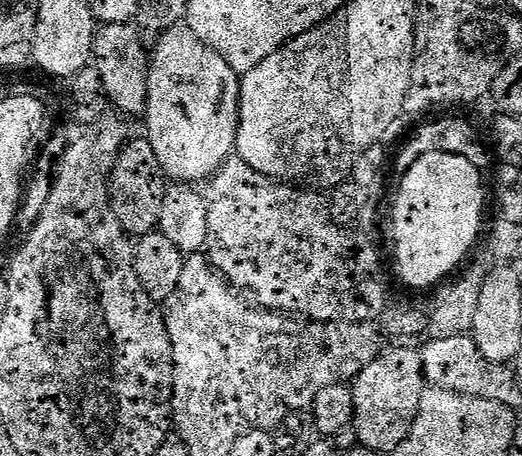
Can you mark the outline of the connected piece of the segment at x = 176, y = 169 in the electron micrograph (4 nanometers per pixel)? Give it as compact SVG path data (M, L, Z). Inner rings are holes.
M177 24L173 28L166 28L165 34L157 41L157 46L152 46L151 60L149 63L149 86L147 87L147 103L145 104L145 112L143 114L144 128L147 130L147 140L149 146L155 151L155 155L159 159L159 167L165 172L166 178L173 183L202 183L208 182L216 176L218 169L234 156L237 148L237 124L241 118L241 77L231 67L227 67L227 63L223 60L223 55L219 55L219 51L211 51L211 47L207 47L207 43L203 43L203 39L199 39L199 35L195 35L195 31L191 31L184 24Z

